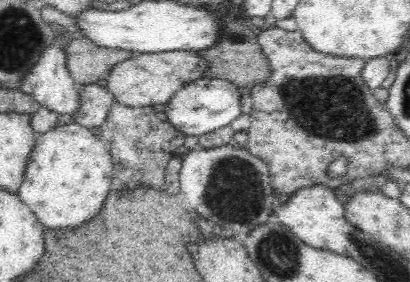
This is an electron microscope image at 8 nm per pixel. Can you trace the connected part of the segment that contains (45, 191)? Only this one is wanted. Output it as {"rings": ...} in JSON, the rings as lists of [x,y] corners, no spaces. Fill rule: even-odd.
{"rings":[[[73,123],[38,135],[35,141],[17,194],[21,201],[31,209],[45,229],[77,228],[89,222],[91,218],[95,218],[103,208],[103,202],[109,194],[113,177],[112,156],[106,149],[106,144],[99,140],[96,131]]]}

